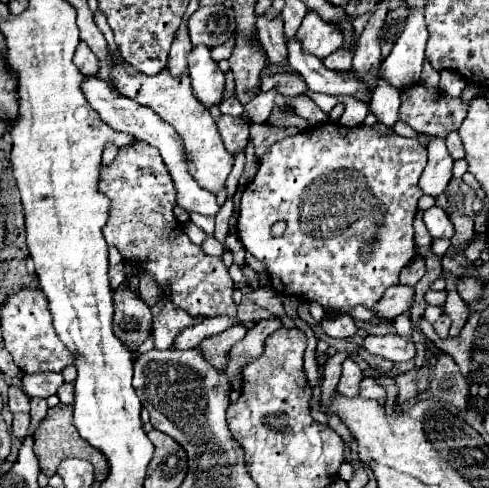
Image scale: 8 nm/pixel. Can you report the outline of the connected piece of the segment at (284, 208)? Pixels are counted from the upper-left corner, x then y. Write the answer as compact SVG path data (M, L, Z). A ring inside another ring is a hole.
M324 122L314 126L308 132L300 132L294 136L286 136L284 140L276 142L270 150L268 156L264 156L260 160L260 170L254 176L254 180L246 186L244 194L242 194L242 202L240 202L240 214L238 214L238 238L242 240L244 248L256 256L262 264L264 270L274 286L276 292L286 294L286 296L298 296L298 298L306 298L308 302L316 302L320 304L326 312L338 312L338 314L350 314L352 308L356 306L364 306L364 308L374 308L378 304L378 300L384 296L384 292L398 284L398 276L402 272L402 268L414 258L414 216L416 216L416 202L422 196L422 190L418 186L418 180L422 176L422 170L426 168L426 148L420 146L420 142L416 138L402 138L398 134L378 134L374 132L370 126L356 126L356 128L344 128L336 122ZM284 220L288 226L284 230L282 236L274 238L270 234L270 228L274 222Z

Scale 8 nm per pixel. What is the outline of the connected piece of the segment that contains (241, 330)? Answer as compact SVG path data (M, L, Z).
M234 324L228 330L224 330L222 334L205 338L200 343L200 351L218 370L223 370L226 366L229 350L231 347L242 340L246 334L246 328L242 324Z

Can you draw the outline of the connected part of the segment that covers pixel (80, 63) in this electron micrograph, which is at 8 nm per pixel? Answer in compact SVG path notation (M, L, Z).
M84 42L78 44L78 50L74 54L74 64L78 66L78 70L84 76L94 76L98 72L98 58L92 54L88 44L84 44Z

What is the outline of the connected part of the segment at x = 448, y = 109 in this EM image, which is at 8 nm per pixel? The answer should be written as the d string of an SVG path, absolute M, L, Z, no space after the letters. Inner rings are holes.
M422 84L402 90L400 98L400 120L428 136L448 136L448 132L458 130L468 110L460 98L440 96L434 100Z

